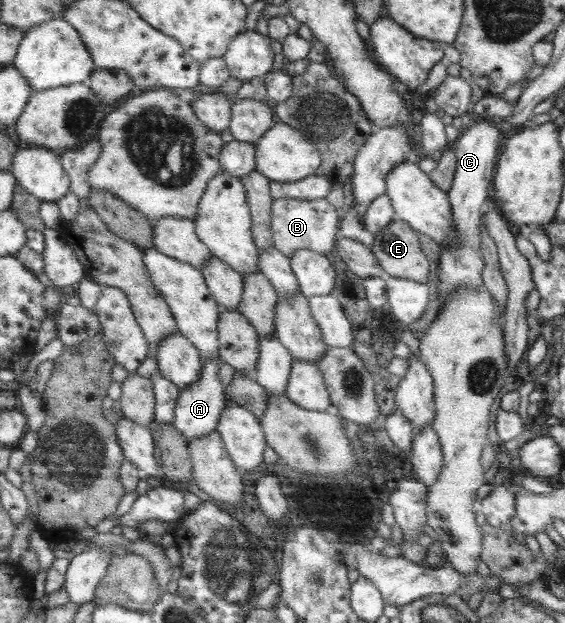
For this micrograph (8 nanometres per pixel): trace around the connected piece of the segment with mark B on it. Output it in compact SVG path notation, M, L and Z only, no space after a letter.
M294 198L275 199L272 206L272 233L274 245L282 253L285 253L291 258L299 249L313 249L320 253L328 253L328 251L338 250L337 241L341 239L340 217L338 217L338 209L328 201L328 199L314 199L314 200L297 200Z

